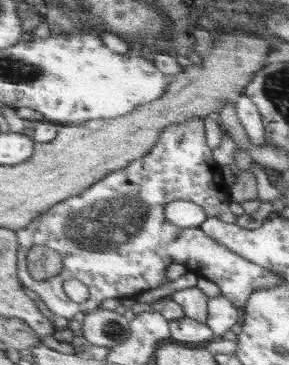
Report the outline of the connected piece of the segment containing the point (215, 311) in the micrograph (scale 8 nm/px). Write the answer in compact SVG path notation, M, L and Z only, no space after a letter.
M222 295L209 298L207 308L208 317L205 324L210 327L217 338L224 336L226 331L230 331L232 325L241 321L239 309Z

